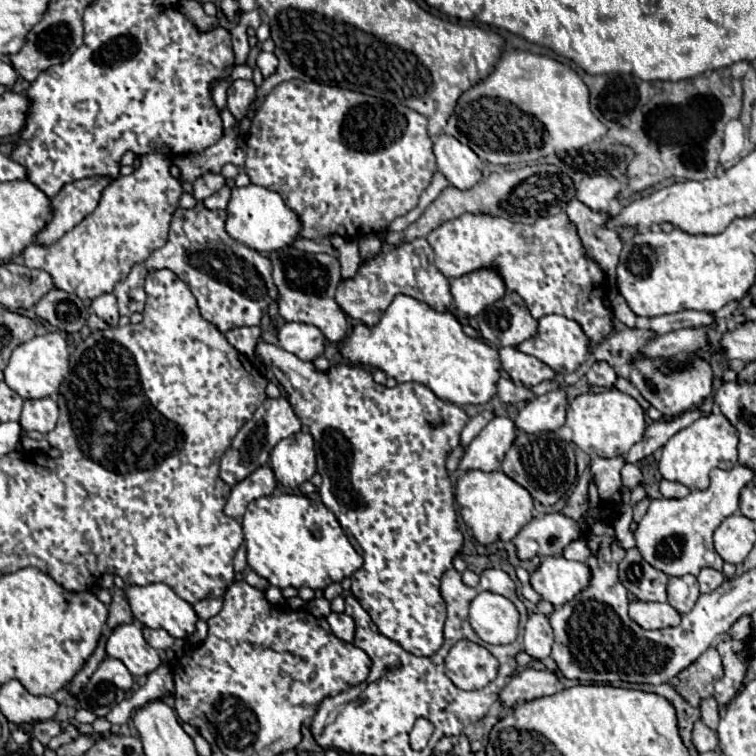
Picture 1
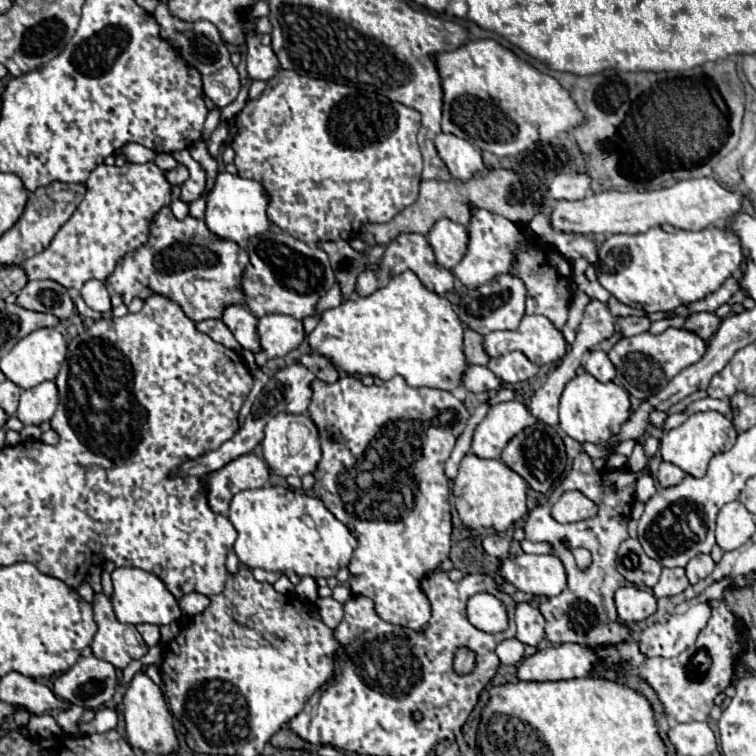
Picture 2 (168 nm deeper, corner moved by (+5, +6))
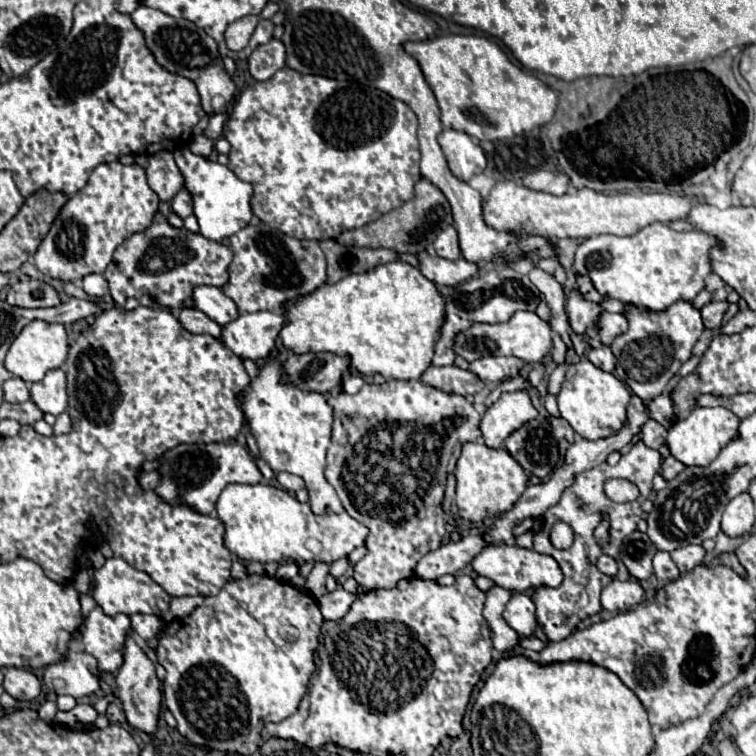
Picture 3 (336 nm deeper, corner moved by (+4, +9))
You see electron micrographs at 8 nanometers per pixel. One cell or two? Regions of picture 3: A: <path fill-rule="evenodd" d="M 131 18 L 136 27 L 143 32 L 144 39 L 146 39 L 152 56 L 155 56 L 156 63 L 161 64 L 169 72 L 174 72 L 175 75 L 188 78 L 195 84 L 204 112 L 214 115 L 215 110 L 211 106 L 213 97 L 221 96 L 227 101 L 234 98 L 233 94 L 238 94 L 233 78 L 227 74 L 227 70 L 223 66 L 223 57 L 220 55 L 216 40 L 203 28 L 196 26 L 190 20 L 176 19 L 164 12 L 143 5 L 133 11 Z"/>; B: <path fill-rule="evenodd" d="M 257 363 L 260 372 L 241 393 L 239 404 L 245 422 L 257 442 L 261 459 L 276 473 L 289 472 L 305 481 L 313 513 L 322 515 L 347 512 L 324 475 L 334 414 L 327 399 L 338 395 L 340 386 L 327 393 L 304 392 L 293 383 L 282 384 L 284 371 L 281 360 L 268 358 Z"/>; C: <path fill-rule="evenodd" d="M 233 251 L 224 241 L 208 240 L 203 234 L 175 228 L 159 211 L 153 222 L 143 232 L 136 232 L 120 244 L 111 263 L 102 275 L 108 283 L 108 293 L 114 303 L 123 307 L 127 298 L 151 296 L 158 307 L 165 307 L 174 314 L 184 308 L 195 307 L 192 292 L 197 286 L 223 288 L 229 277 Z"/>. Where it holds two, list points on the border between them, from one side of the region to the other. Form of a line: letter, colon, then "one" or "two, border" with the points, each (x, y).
A: one
B: one
C: one

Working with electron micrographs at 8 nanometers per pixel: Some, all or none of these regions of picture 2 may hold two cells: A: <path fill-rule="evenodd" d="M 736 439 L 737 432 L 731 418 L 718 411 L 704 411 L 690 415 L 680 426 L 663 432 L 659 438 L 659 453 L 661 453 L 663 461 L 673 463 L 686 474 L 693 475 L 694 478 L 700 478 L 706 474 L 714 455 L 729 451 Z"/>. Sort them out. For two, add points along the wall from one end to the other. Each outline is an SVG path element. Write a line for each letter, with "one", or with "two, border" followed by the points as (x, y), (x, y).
A: one

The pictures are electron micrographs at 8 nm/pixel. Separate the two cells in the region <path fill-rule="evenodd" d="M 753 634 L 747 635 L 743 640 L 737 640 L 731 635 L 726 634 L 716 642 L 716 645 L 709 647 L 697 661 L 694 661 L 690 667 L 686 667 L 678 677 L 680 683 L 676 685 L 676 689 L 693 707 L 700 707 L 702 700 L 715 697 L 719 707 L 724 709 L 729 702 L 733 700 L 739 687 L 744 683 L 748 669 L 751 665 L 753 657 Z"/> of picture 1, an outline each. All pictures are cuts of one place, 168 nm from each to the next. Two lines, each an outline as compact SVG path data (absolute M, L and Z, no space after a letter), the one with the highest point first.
M726 634L716 642L715 650L719 652L723 673L713 682L712 696L719 707L724 709L733 700L739 687L744 683L753 657L753 634L743 640L737 640Z
M711 646L690 667L678 673L681 680L676 689L690 705L698 708L702 700L712 696L713 682L722 673L719 652Z

